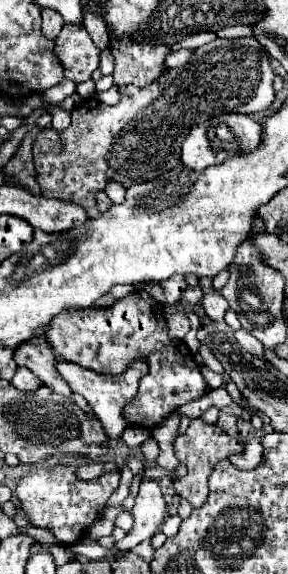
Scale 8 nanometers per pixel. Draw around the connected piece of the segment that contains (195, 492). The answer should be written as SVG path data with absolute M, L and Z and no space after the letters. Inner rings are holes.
M193 419L189 423L187 431L173 441L173 449L175 449L177 459L183 465L187 465L187 475L179 483L175 483L175 491L177 491L177 495L185 497L197 509L199 505L203 505L207 501L207 477L211 475L215 463L229 457L229 449L231 449L229 435L217 425L207 425L201 419Z

